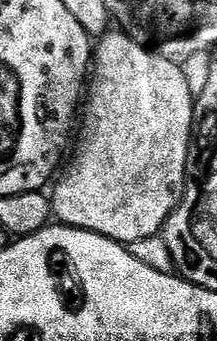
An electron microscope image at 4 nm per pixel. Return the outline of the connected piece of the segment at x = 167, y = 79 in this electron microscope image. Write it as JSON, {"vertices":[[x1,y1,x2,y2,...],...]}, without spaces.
{"vertices":[[107,33,97,40,96,46,92,51,92,66,88,72,88,86,85,88,84,95,84,106,80,111,80,127,82,123,82,136,78,139,78,148,74,151,74,160,70,163,70,168,66,172,63,170,61,172,60,178,53,184,54,191,50,195,50,206,52,208,52,215,59,224,68,226,68,227,79,227,82,231,95,231,97,235,104,236,105,239,114,239,117,243,123,245,129,245,135,243,136,241,144,241,144,237,152,237,153,235,158,235,161,232,162,228,166,226,168,217,173,213,175,207,178,206,178,201,180,198,180,192,186,182,186,158,190,152,190,140,192,138,192,132,194,130,194,105,196,102,196,96,190,92,188,89,188,81,184,81,184,73,182,72,181,66,177,62,173,63,170,59,165,59,162,55,157,55,154,51,149,51,149,46,143,45,141,42,135,41,133,38,127,37,122,33]]}

